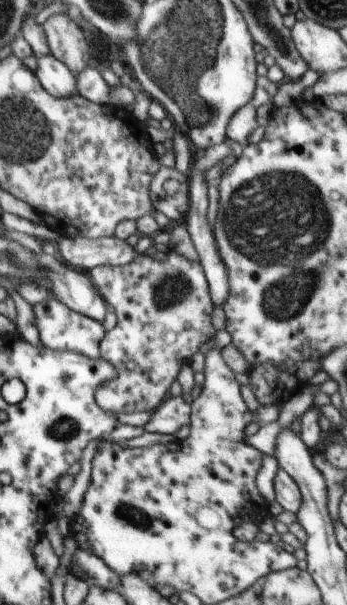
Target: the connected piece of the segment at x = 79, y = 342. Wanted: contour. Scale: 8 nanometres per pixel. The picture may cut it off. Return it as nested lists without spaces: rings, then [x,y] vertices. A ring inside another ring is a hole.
[[[53,295],[43,302],[32,305],[32,309],[35,326],[45,347],[55,351],[79,353],[91,359],[100,358],[101,342],[106,336],[106,331],[98,320],[70,309]]]

